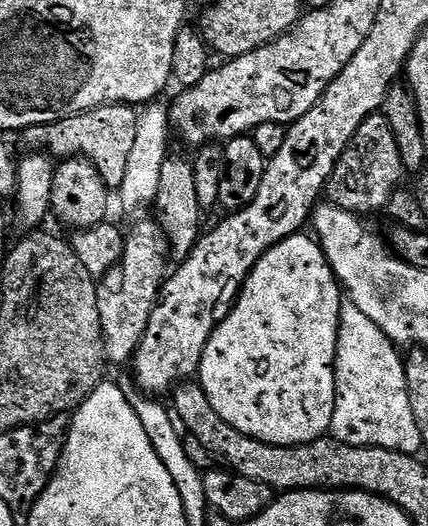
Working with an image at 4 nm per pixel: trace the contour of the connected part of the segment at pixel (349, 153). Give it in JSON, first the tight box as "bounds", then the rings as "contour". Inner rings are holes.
{"bounds":[325,113,405,217],"contour":[[[382,113],[370,115],[361,129],[353,137],[353,141],[341,153],[341,161],[327,182],[325,195],[336,207],[353,211],[360,217],[367,217],[370,211],[382,212],[391,199],[391,194],[400,190],[399,183],[405,178],[401,149],[397,149],[397,139],[393,137],[393,129],[389,129],[389,121]]]}

